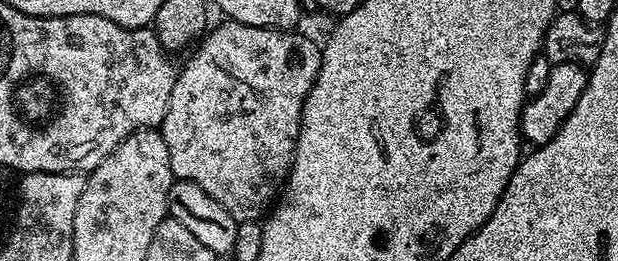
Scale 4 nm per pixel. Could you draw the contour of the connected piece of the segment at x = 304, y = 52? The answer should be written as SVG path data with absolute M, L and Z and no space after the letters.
M224 21L221 27L215 27L213 26L199 40L198 46L191 52L193 55L189 57L188 64L179 68L174 81L174 89L170 93L168 108L164 114L164 122L160 124L158 130L164 136L166 149L170 153L170 169L173 176L176 179L194 181L194 185L202 185L202 189L206 189L206 193L210 193L210 197L214 197L214 201L218 201L218 205L222 205L222 209L226 209L226 213L230 213L230 217L234 217L237 223L245 223L251 219L259 220L275 204L284 184L288 181L300 132L302 109L306 97L318 77L322 47L319 42L315 43L314 40L307 39L304 35L295 35L297 32L292 29L255 27L231 21Z

